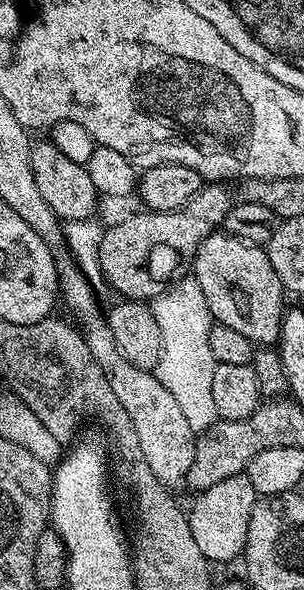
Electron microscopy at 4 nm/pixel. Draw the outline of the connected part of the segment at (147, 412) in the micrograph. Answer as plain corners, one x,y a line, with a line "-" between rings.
64,248
57,249
55,256
59,297
76,317
75,325
90,348
90,356
98,360
98,368
102,368
106,380
110,380
110,388
114,388
114,396
118,396
118,404
126,408
126,416
130,416
130,424
134,424
134,432
138,432
138,448
142,448
146,464
150,464
150,470
154,472
154,476
158,476
164,487
183,487
190,472
190,464
194,460
197,431
190,428
182,408
178,408
174,396
170,396
170,392
162,388
155,373
130,364
130,360
122,356
118,344
114,344
114,332
110,332
105,311
100,311
100,302
92,291
95,290
93,283
80,271
75,258

